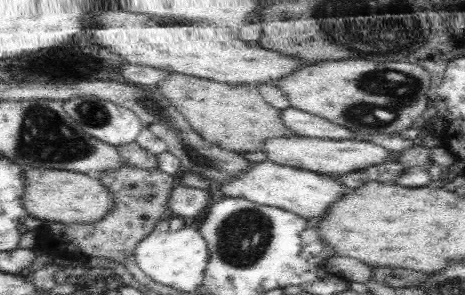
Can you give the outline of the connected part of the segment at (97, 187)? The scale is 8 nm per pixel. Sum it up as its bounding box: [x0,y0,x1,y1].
[21,169,115,225]

